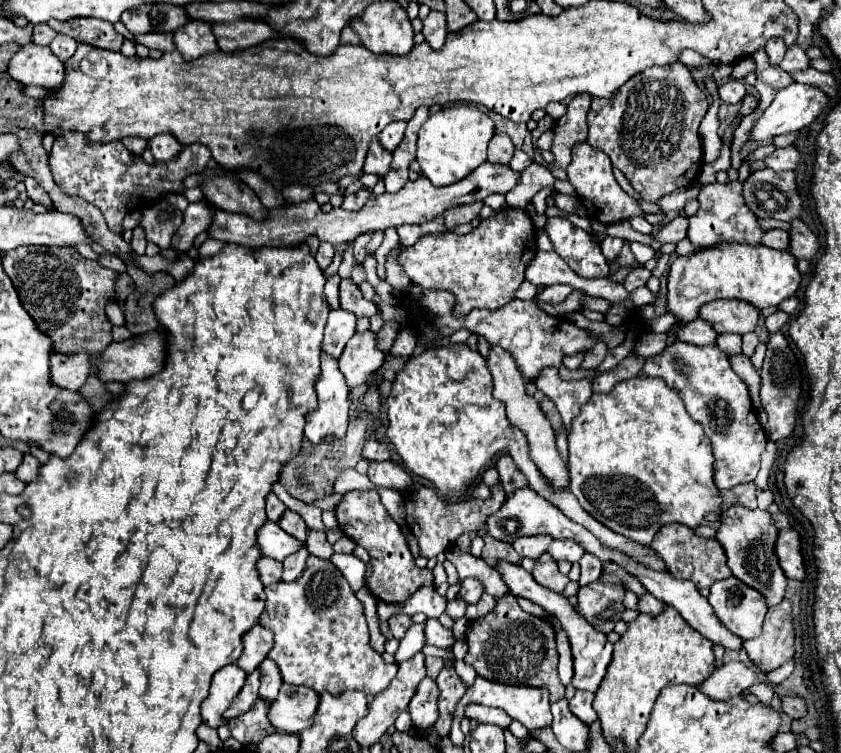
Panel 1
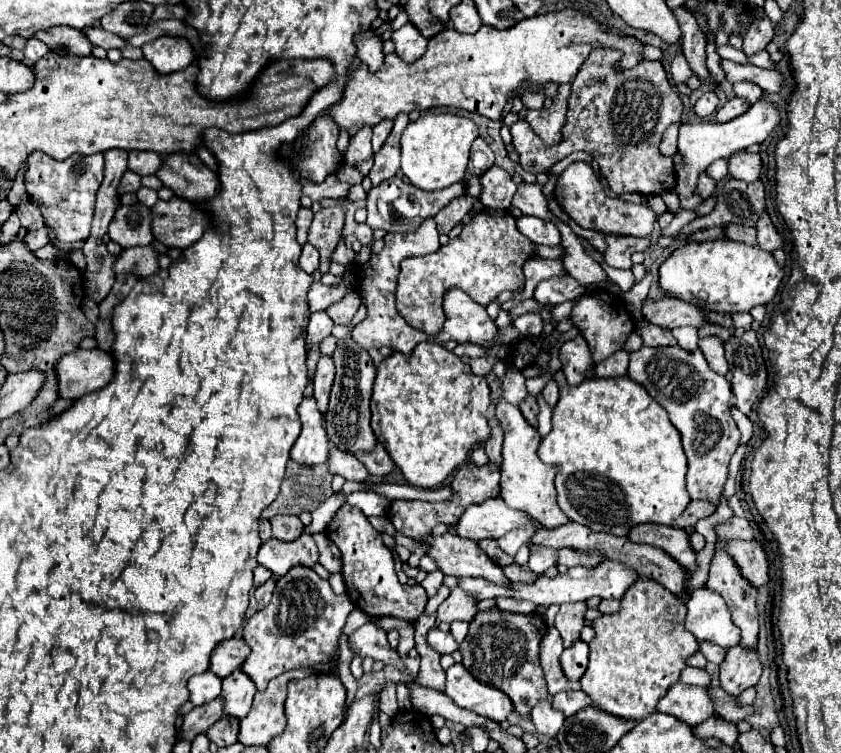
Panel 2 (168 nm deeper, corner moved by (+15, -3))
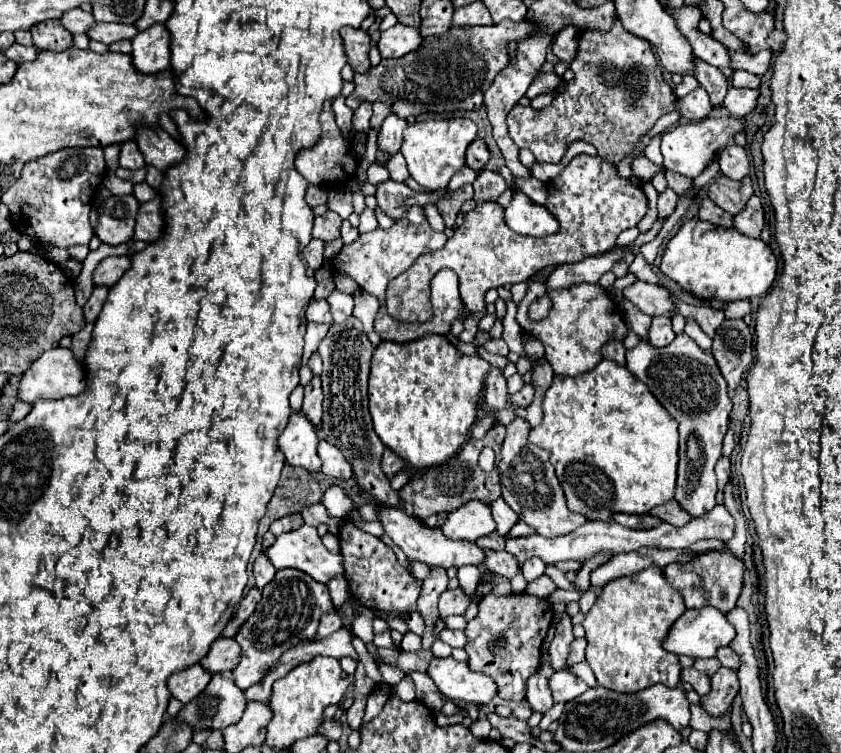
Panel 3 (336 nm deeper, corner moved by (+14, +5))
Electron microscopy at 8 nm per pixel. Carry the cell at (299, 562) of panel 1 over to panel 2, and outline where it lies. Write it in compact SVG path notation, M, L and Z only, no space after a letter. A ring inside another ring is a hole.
M271 577L267 583L263 583L263 585L255 591L255 597L257 597L257 605L259 605L259 609L263 609L263 607L269 605L269 601L271 601L271 593L273 593L273 589L275 589L275 583L277 583L277 579Z

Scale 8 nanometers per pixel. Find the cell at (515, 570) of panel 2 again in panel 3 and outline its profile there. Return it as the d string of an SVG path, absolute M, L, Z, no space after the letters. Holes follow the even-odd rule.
M486 551L486 559L482 561L482 567L496 575L508 577L508 579L512 579L518 571L518 563L516 563L514 555L506 553L506 551Z

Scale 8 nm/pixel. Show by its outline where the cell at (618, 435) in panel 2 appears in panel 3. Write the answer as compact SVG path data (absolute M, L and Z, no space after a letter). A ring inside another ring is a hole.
M604 359L596 369L576 377L554 375L552 387L546 391L542 401L542 421L530 429L528 441L542 449L550 449L550 461L566 493L568 507L588 519L602 511L610 515L644 515L652 507L674 499L678 469L678 423L666 413L666 409L654 399L642 381L636 381L626 367L614 361Z

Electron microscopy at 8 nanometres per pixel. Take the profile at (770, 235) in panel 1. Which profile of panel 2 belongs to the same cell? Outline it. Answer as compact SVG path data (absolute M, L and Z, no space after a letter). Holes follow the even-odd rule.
M727 225L727 237L733 239L733 241L747 243L747 245L757 245L757 231L755 231L755 227Z

